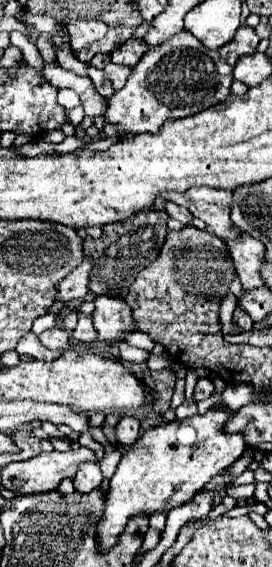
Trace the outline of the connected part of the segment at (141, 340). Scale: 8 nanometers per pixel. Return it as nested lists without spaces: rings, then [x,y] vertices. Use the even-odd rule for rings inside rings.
[[[128,333],[124,339],[126,339],[128,345],[142,347],[142,349],[146,349],[146,351],[150,351],[150,353],[152,353],[152,349],[154,349],[154,343],[148,341],[148,335],[146,335],[146,333]]]

